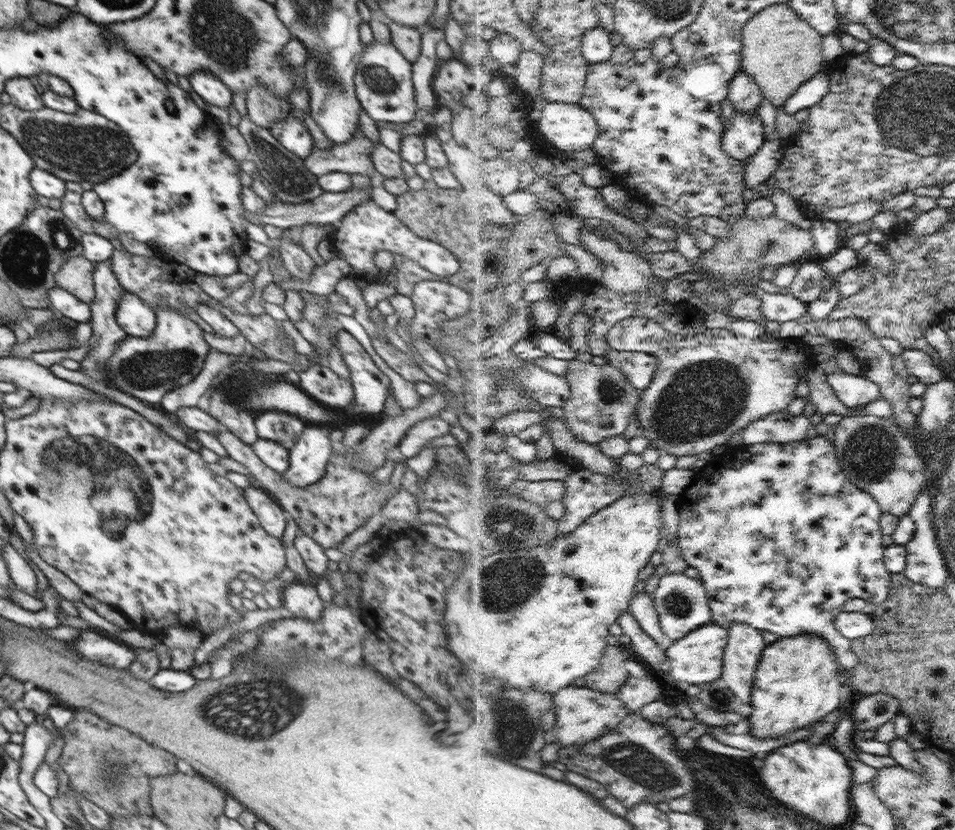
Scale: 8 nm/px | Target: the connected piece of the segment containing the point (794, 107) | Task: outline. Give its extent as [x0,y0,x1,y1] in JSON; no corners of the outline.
[783,71,831,114]

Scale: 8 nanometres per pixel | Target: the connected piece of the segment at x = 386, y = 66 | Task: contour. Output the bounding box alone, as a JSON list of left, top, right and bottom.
[355,40,416,123]

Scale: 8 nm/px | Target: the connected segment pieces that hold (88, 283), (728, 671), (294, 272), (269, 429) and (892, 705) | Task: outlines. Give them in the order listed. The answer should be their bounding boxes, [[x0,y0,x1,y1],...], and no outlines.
[[55,255,95,303],[723,623,769,704],[279,238,316,282],[255,412,307,449],[855,691,901,730]]

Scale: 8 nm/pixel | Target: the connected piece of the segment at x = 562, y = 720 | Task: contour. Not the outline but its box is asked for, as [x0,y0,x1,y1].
[552,685,631,747]

